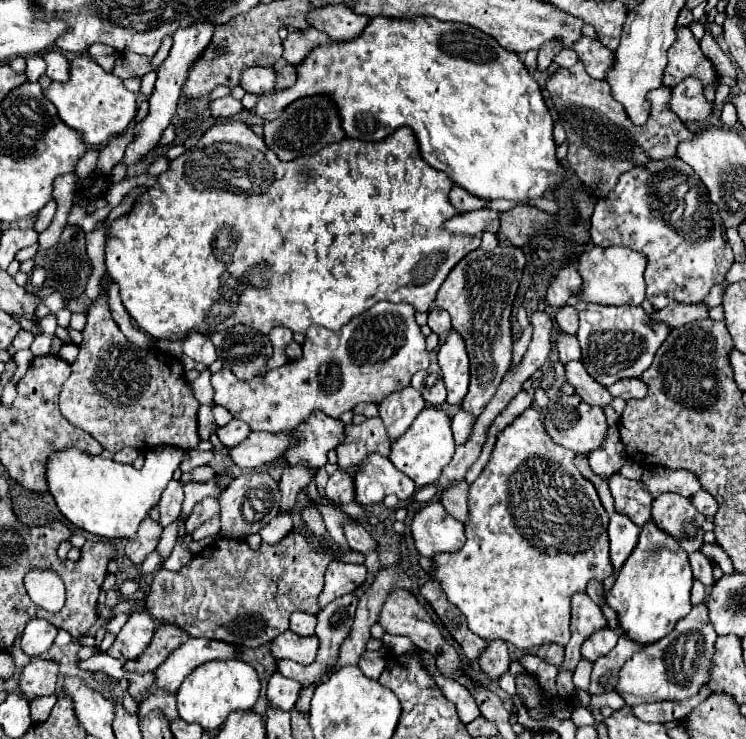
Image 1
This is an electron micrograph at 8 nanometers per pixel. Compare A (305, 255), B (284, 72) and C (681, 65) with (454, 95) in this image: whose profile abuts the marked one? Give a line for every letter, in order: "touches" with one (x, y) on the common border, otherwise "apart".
A: touches (421, 153)
B: touches (288, 86)
C: apart

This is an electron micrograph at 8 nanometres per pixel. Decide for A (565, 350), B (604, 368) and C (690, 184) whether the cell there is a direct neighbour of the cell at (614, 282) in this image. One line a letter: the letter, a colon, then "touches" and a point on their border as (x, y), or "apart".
A: apart
B: touches (613, 305)
C: touches (633, 250)

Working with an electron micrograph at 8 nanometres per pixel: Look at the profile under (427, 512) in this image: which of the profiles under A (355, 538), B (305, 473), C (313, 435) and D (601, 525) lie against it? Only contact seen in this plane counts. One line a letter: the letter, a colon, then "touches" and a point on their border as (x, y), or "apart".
A: apart
B: apart
C: apart
D: touches (454, 550)

